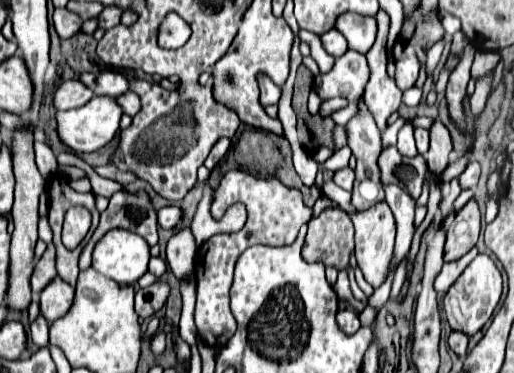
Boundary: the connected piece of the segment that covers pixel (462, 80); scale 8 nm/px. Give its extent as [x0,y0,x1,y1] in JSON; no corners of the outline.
[447,45,475,129]

